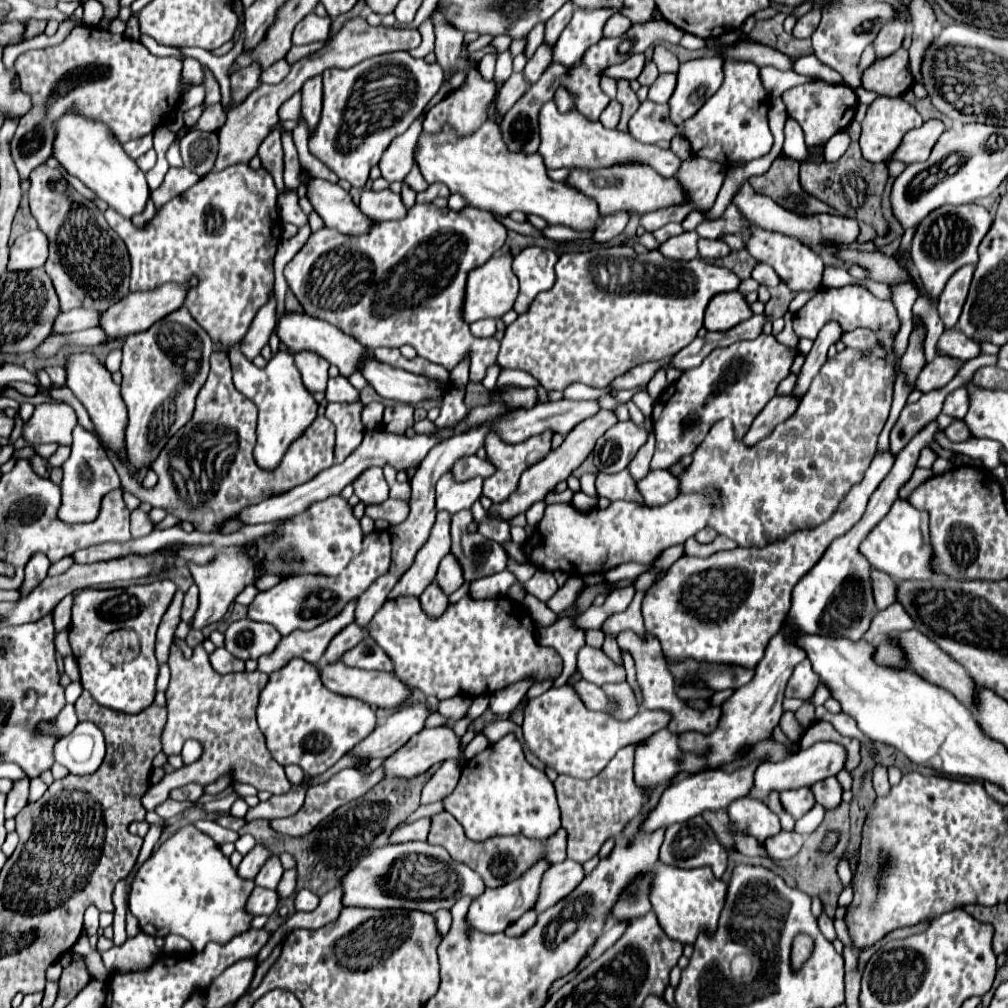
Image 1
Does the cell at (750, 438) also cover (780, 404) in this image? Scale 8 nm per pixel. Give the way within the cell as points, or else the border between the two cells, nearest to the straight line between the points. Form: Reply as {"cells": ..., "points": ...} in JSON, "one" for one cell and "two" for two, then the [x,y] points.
{"cells":"one","points":[[781,414]]}

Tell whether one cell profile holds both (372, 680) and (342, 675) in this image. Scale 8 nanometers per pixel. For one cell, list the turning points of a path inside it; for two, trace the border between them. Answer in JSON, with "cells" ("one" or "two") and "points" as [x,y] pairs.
{"cells":"one","points":[[355,687]]}

